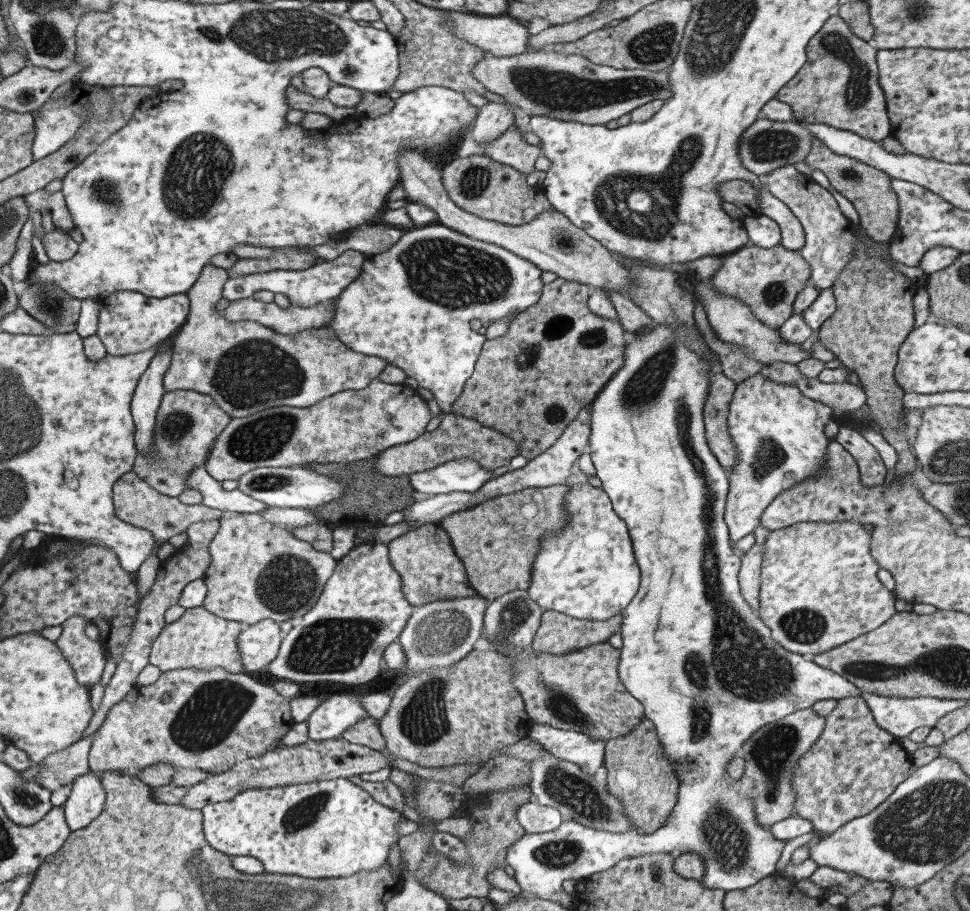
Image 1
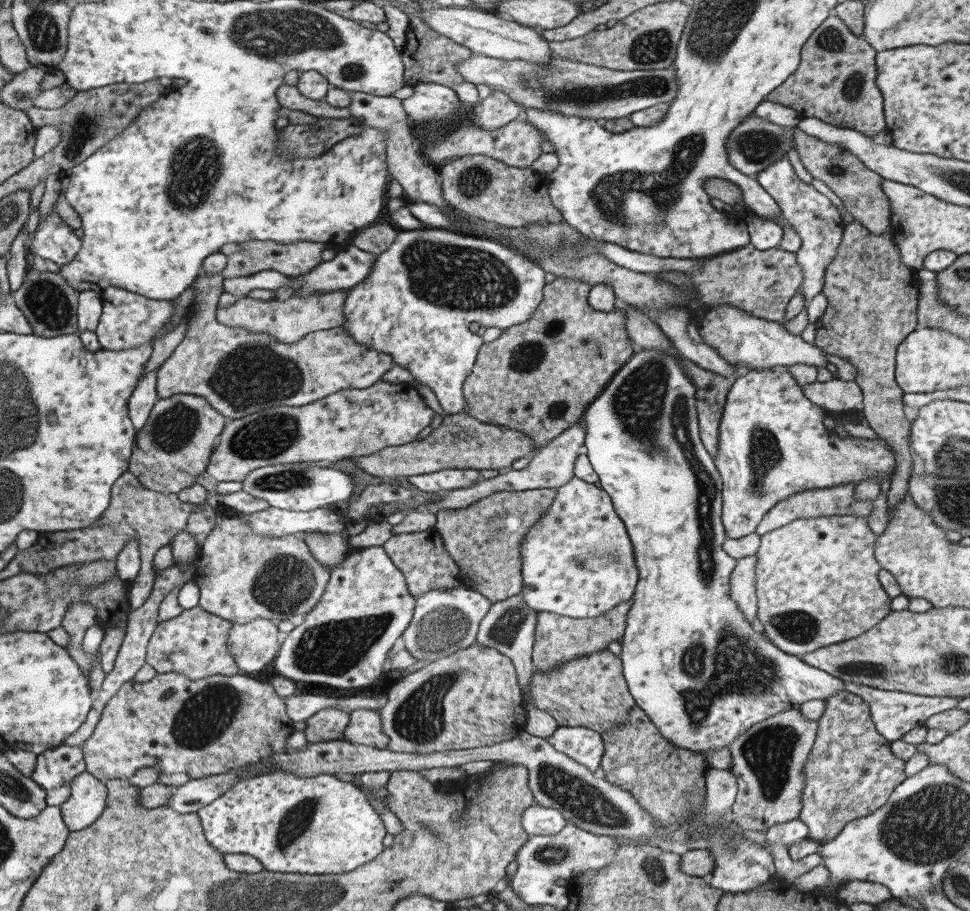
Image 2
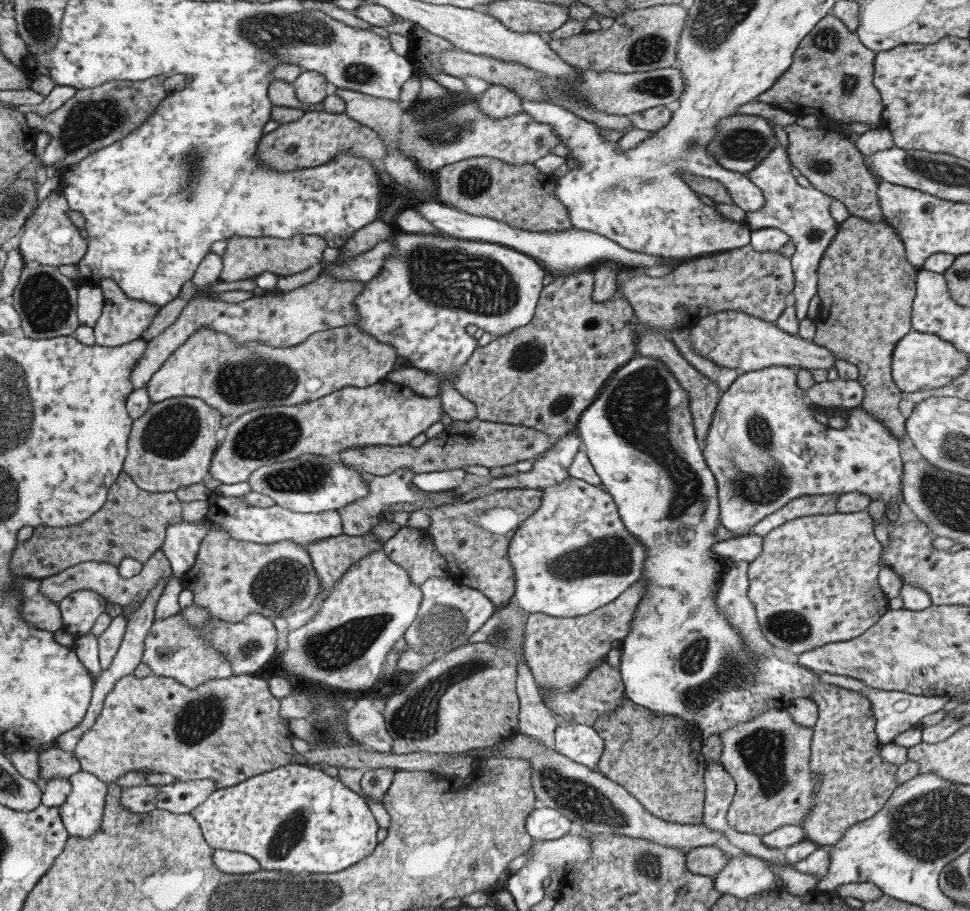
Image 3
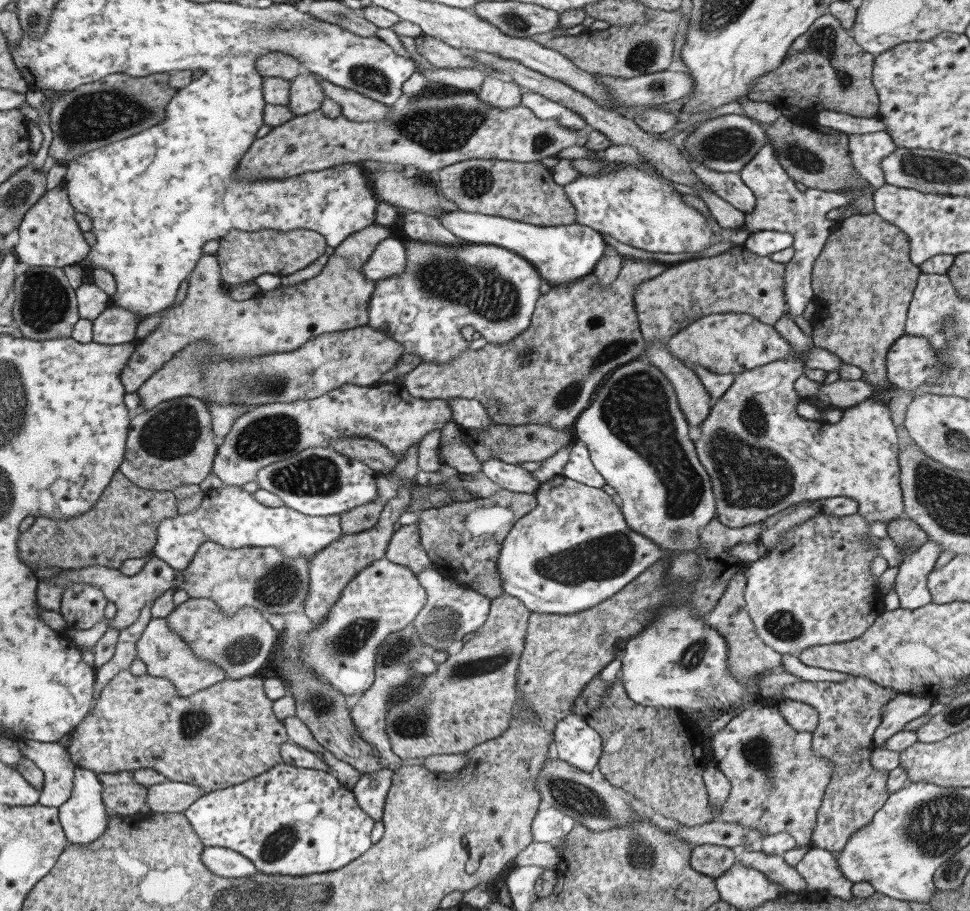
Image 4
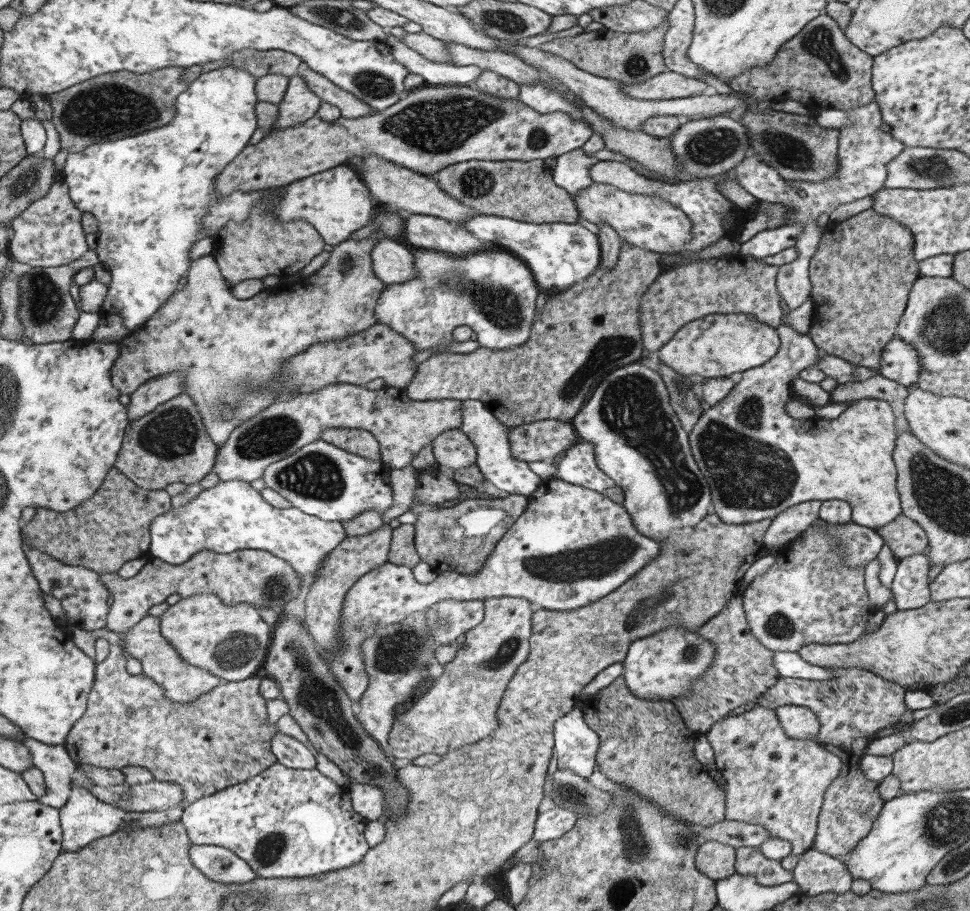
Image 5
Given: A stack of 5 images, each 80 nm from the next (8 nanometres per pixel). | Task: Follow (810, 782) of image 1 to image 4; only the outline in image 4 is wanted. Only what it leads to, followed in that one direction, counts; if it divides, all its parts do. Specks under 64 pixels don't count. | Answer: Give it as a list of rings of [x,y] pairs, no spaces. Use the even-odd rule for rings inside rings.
[[[850,676],[842,682],[807,682],[800,680],[782,690],[783,700],[804,702],[817,712],[818,721],[811,733],[811,750],[830,767],[830,779],[822,794],[816,819],[811,829],[811,846],[838,853],[850,834],[865,826],[888,797],[885,789],[886,770],[875,770],[870,763],[874,749],[872,734],[879,724],[885,701],[899,692],[884,688],[866,678]]]

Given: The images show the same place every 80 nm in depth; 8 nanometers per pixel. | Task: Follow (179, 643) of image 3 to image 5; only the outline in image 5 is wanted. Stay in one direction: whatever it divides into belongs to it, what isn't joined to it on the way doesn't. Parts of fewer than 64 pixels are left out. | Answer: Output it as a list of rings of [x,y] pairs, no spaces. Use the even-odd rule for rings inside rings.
[[[146,614],[137,624],[128,628],[125,633],[124,648],[128,656],[140,660],[142,674],[163,687],[164,695],[176,703],[190,703],[217,686],[221,679],[199,667],[185,662],[174,650],[172,644],[164,640],[159,628],[158,617]]]

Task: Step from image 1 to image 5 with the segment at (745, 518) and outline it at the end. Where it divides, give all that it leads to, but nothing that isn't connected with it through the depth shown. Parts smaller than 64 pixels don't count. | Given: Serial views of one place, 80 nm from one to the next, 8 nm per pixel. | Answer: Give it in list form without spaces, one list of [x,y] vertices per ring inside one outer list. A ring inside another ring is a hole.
[[[780,323],[775,328],[778,339],[780,340],[779,348],[777,352],[761,366],[743,371],[741,373],[741,379],[736,383],[735,388],[731,389],[719,403],[715,403],[710,406],[707,410],[694,416],[693,420],[690,421],[692,429],[688,433],[687,442],[689,442],[689,450],[691,450],[691,456],[695,465],[697,466],[700,474],[707,481],[710,494],[711,509],[710,511],[715,513],[719,520],[725,524],[745,524],[751,523],[765,518],[772,518],[777,514],[780,514],[795,504],[801,502],[807,502],[809,500],[841,500],[847,502],[851,515],[851,526],[839,526],[839,525],[817,525],[816,529],[821,529],[824,533],[827,533],[830,537],[836,540],[834,549],[839,551],[844,556],[845,566],[847,568],[864,568],[869,564],[869,561],[875,560],[877,552],[881,548],[881,542],[877,539],[877,534],[874,530],[883,526],[884,524],[890,523],[897,515],[901,515],[901,508],[899,504],[899,496],[897,496],[896,489],[896,470],[891,460],[891,453],[893,453],[893,446],[895,443],[895,424],[893,423],[893,413],[889,408],[888,401],[877,400],[874,398],[863,398],[846,404],[838,413],[838,415],[827,420],[825,418],[811,417],[807,419],[796,419],[790,417],[786,413],[786,404],[790,401],[787,390],[791,385],[792,379],[798,376],[798,372],[804,368],[813,366],[814,362],[818,359],[821,351],[816,348],[811,340],[811,337],[806,334],[802,335],[797,333],[793,328]]]

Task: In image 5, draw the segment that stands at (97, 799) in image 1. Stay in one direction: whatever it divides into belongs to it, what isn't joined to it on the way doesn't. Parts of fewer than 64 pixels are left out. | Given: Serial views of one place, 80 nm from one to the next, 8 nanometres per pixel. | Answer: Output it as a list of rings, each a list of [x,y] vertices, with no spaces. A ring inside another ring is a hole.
[[[79,769],[75,770],[68,799],[61,808],[58,808],[58,821],[62,830],[60,852],[75,852],[83,845],[91,843],[92,840],[110,835],[120,828],[145,828],[167,824],[179,819],[185,806],[184,803],[180,802],[180,804],[169,810],[151,810],[151,812],[122,811],[111,806],[111,804],[101,802],[96,796],[93,796],[90,793],[90,786],[92,786],[92,782],[87,778],[87,775]]]

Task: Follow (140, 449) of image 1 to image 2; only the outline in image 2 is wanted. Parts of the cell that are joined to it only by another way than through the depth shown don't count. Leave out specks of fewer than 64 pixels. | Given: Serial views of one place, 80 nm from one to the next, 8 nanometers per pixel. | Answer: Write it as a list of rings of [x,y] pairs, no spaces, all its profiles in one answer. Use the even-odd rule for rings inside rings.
[[[154,368],[146,372],[146,375],[136,382],[136,387],[128,398],[128,403],[126,404],[128,417],[135,432],[143,428],[149,416],[150,408],[158,399],[155,390],[157,369]]]

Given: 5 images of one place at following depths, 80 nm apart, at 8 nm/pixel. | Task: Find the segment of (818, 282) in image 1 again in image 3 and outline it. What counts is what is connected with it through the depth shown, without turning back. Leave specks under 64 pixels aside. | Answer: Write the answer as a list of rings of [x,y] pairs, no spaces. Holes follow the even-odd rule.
[[[776,144],[759,164],[755,165],[745,176],[753,183],[764,198],[759,210],[745,212],[745,226],[752,233],[762,227],[777,228],[792,240],[795,250],[790,256],[794,276],[792,292],[796,319],[799,324],[806,318],[810,300],[816,295],[817,267],[831,239],[835,237],[839,225],[829,215],[831,196],[819,192],[813,187],[803,187],[795,181],[795,174],[788,159],[788,154],[781,145]]]

